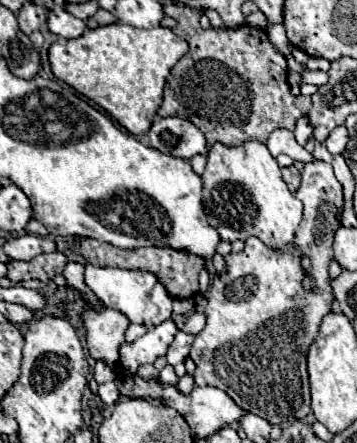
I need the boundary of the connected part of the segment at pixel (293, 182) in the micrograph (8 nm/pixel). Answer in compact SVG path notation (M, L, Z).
M295 165L283 167L281 171L283 171L283 179L285 179L285 183L287 183L289 191L291 191L291 193L295 193L295 191L299 189L299 183L301 183L301 173L297 171L297 167L295 167Z

